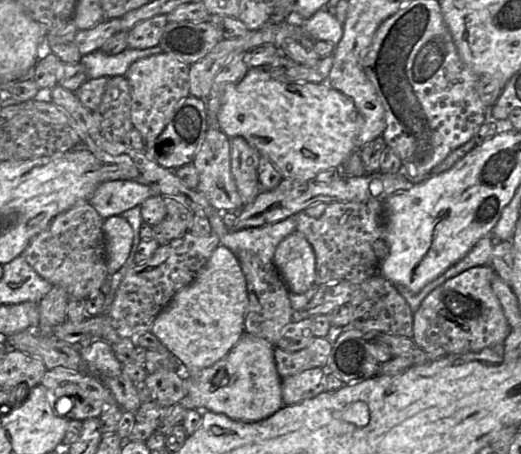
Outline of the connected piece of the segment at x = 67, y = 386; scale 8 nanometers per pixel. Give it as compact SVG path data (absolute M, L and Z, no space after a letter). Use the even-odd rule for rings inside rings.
M66 369L47 370L40 385L54 396L55 404L63 397L70 398L73 405L70 411L64 414L68 420L84 421L89 418L99 418L106 408L116 403L107 386L101 383L99 377L90 373L78 373Z

